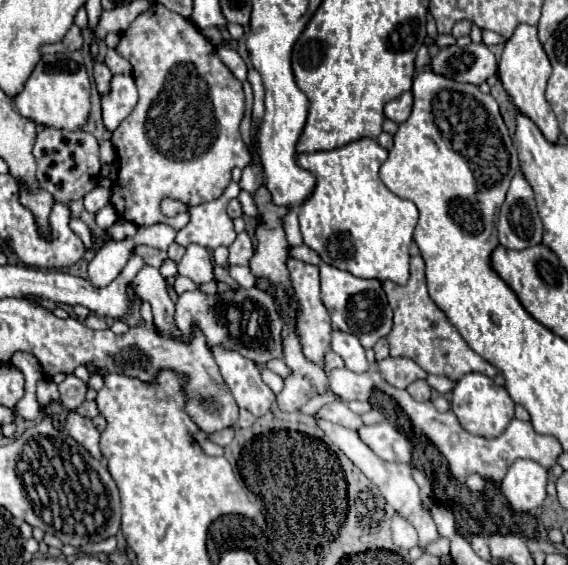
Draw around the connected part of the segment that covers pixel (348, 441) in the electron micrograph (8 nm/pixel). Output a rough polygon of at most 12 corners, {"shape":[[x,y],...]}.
{"shape":[[330,424],[328,438],[418,530],[440,538],[422,510],[412,464],[386,462],[354,430]]}

